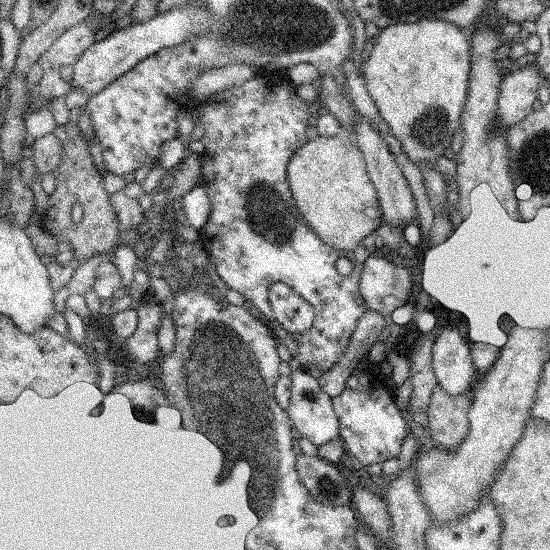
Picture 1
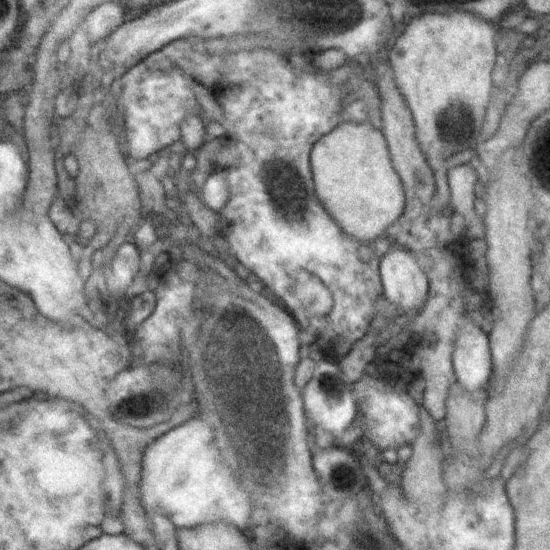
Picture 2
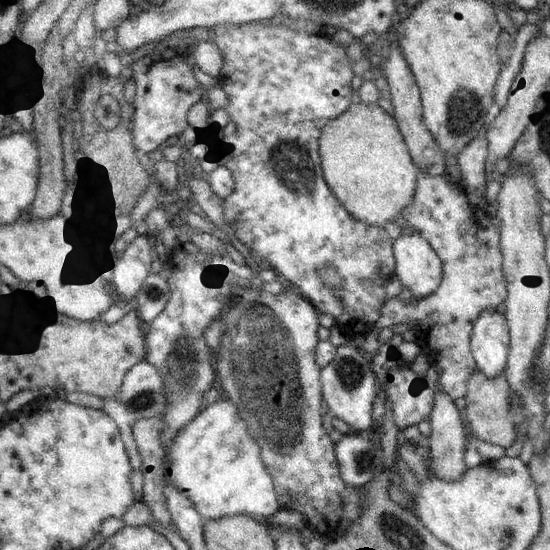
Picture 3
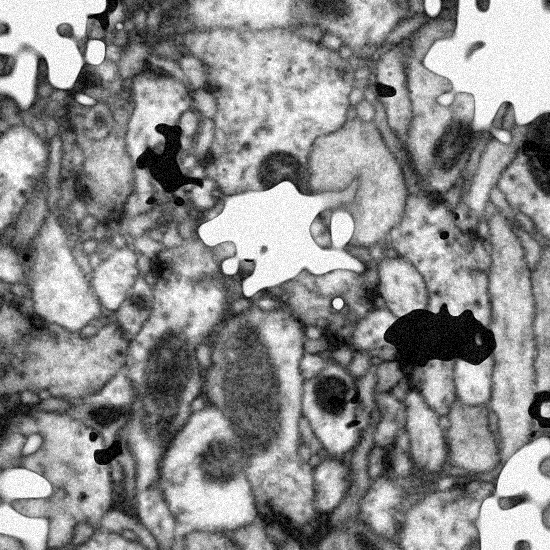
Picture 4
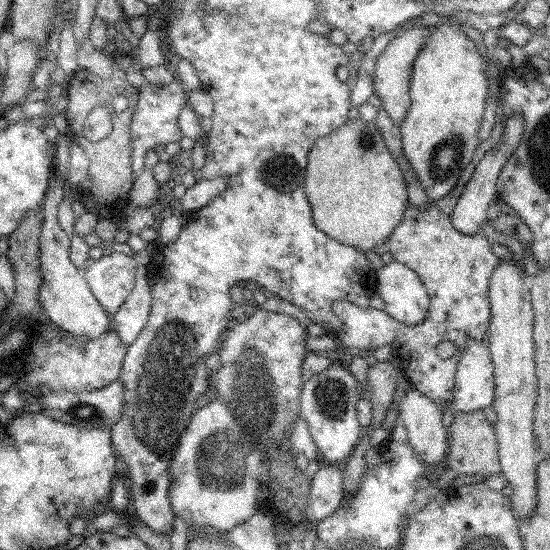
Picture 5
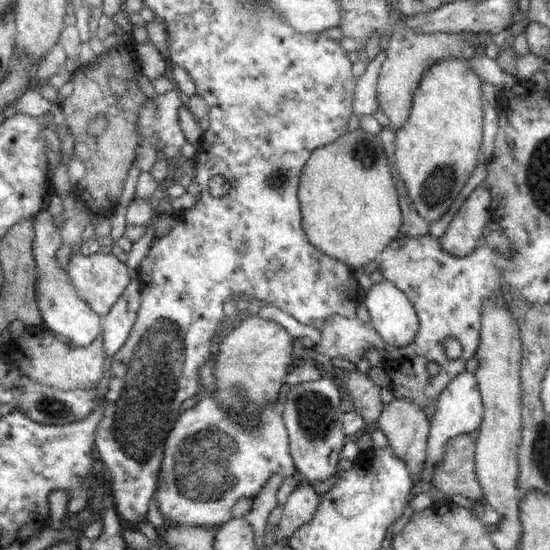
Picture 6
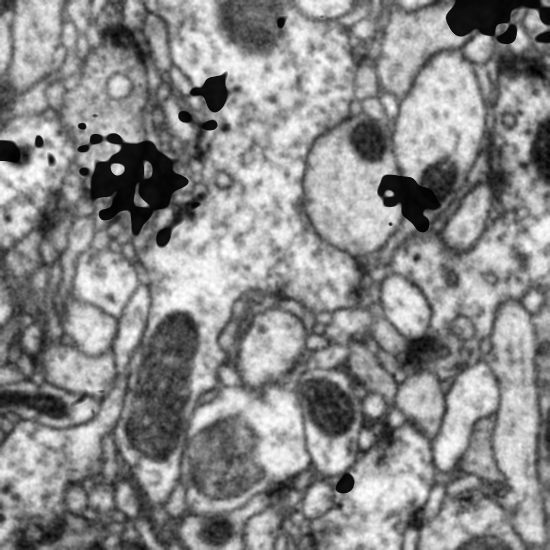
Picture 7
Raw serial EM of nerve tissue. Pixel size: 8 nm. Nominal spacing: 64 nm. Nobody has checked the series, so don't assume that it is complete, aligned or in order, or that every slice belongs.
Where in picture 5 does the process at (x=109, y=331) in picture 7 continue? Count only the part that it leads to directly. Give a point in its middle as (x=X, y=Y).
(x=68, y=299)

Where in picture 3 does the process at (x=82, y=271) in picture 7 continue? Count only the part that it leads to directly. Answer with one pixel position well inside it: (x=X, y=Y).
(x=132, y=269)

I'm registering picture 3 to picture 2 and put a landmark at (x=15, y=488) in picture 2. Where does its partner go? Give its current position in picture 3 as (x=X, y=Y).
(x=38, y=484)

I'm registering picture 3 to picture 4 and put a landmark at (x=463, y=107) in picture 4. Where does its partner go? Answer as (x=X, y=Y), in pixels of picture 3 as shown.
(x=470, y=85)

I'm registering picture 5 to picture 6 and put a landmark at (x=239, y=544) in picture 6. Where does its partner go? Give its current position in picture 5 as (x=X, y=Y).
(x=262, y=537)

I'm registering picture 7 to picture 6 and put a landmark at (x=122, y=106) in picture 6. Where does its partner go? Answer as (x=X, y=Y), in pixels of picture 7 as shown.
(x=123, y=105)

